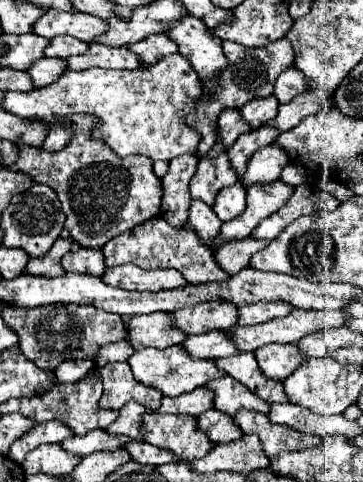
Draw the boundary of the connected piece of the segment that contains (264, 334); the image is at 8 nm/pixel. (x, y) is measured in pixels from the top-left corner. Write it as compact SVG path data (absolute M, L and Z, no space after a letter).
M292 309L290 315L286 317L278 317L278 319L270 319L266 323L258 323L252 327L230 327L224 333L234 341L234 345L238 347L238 351L256 351L262 345L268 343L296 343L300 339L300 335L308 335L312 331L326 331L326 329L334 329L334 327L342 327L346 321L346 315L342 315L340 311L318 311L318 309Z

